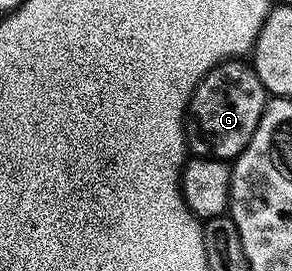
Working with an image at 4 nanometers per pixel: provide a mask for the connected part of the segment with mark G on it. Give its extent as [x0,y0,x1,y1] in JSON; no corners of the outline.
[185,57,269,161]

